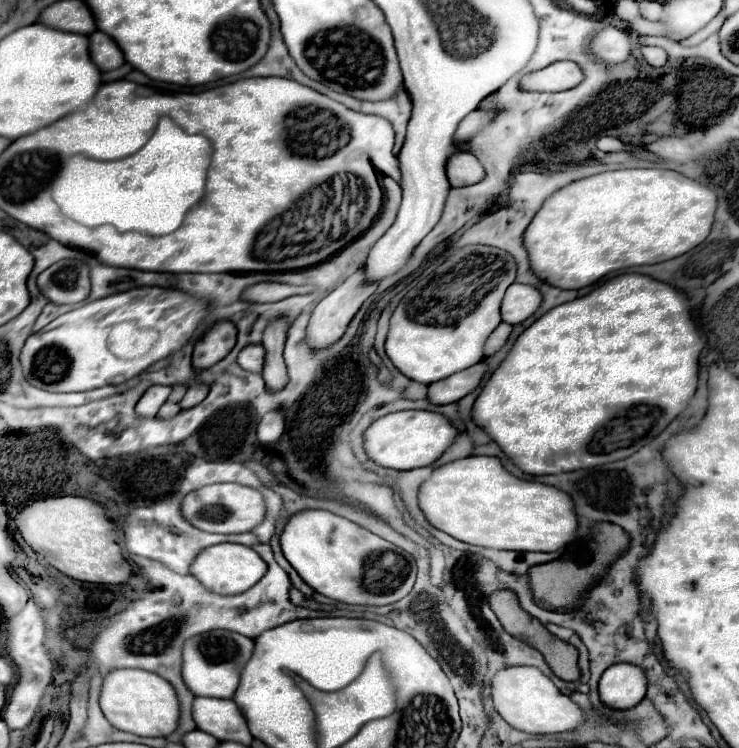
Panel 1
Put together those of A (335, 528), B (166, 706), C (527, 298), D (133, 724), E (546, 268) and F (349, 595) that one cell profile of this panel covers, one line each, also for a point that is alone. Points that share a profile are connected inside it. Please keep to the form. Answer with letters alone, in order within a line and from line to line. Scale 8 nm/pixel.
A F
B D
C
E

